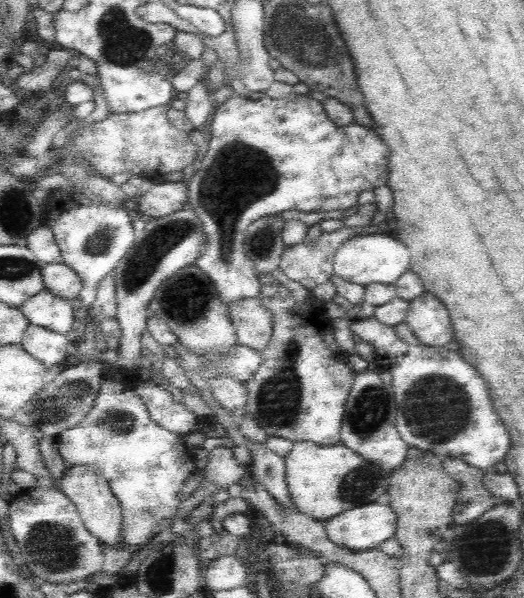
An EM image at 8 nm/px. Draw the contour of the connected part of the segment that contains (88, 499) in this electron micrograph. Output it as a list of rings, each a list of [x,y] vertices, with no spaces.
[[[74,464],[65,469],[59,479],[59,483],[59,489],[74,503],[84,525],[92,535],[98,538],[98,541],[113,547],[121,542],[120,526],[123,518],[121,505],[106,478],[94,473],[94,467],[92,466]]]

